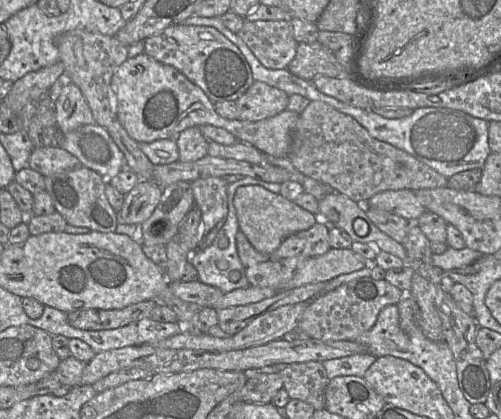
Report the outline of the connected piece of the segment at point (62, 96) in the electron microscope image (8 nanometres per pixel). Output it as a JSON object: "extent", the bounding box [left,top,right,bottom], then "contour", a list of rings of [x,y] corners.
{"extent":[55,82,95,133],"contour":[[[72,82],[65,83],[55,99],[56,122],[60,133],[71,132],[95,123],[81,90]]]}

